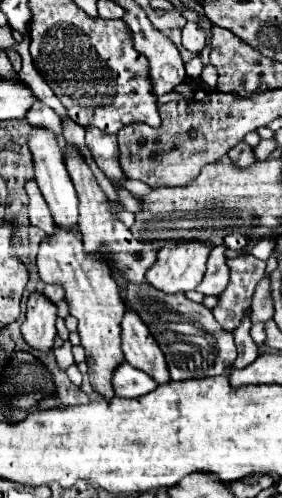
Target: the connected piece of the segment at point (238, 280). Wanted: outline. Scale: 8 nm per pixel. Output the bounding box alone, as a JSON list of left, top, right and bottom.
[211,254,265,332]

